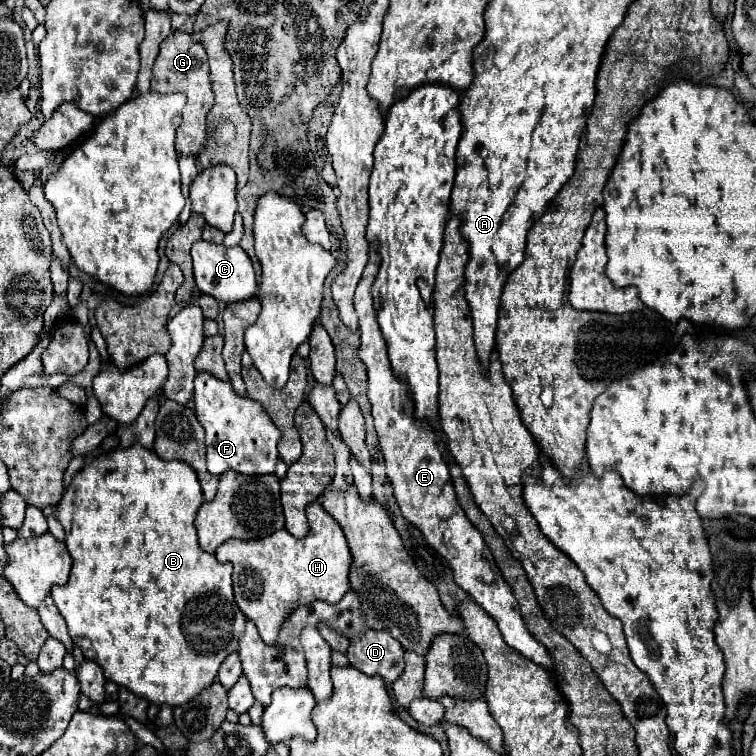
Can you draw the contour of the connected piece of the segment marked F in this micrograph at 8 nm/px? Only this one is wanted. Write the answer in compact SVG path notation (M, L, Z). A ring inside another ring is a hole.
M198 372L194 378L194 410L206 430L206 464L208 472L220 476L226 470L240 474L272 474L278 462L276 444L280 430L266 410L248 396L238 396L230 382L218 380L210 372Z

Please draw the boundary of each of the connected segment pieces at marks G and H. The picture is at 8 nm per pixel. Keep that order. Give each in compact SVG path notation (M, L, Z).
M172 32L162 44L160 54L152 68L152 90L168 94L168 92L186 92L188 102L184 106L184 118L176 134L176 150L180 154L198 154L204 148L208 138L206 130L206 114L214 104L214 92L208 78L208 58L204 46L194 42L194 38L186 32Z
M320 502L308 504L306 516L310 530L304 538L294 538L286 530L276 530L260 540L226 540L216 550L220 562L232 562L234 600L244 616L256 624L266 644L276 642L278 630L292 608L312 600L336 604L350 590L348 568L352 558L342 528Z

